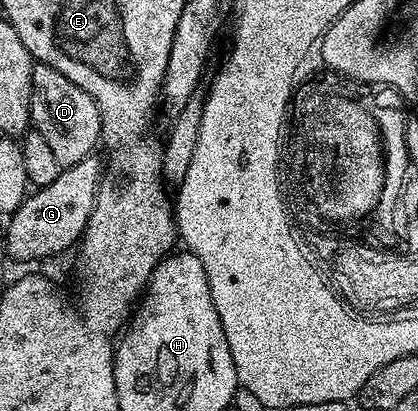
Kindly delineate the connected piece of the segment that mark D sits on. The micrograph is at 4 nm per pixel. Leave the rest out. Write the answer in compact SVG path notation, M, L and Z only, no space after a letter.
M36 63L31 70L31 123L34 131L48 140L60 169L73 166L81 162L81 158L92 155L103 134L97 102L93 102L81 86L69 82L65 74L57 74L53 66L41 63Z

